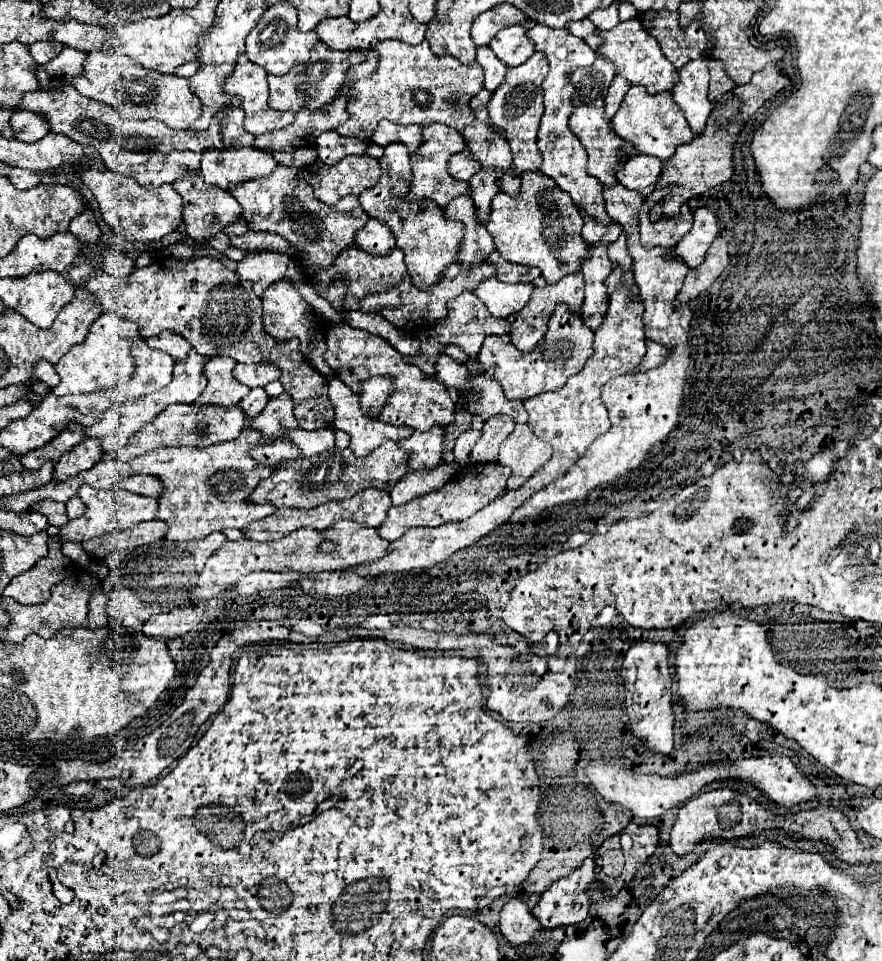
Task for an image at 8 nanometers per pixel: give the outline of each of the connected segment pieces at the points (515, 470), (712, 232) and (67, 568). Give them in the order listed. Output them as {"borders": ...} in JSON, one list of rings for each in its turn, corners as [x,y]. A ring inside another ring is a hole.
{"borders":[[[[526,423],[514,425],[514,431],[506,437],[500,447],[498,463],[508,465],[512,475],[508,477],[508,489],[516,489],[538,471],[546,461],[550,461],[552,447],[538,439]]],[[[698,207],[694,211],[694,227],[680,239],[676,251],[678,255],[682,255],[688,267],[698,267],[704,261],[708,247],[718,235],[720,223],[714,211],[710,207]]],[[[56,537],[48,539],[48,555],[40,559],[30,571],[16,575],[4,591],[4,597],[12,597],[22,605],[44,603],[50,597],[50,591],[62,579],[76,573],[75,564],[60,551],[60,541]]]]}

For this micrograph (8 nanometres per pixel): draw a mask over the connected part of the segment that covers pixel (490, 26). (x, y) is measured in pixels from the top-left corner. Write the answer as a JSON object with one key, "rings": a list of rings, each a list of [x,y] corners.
{"rings":[[[500,3],[488,11],[484,11],[482,15],[478,15],[478,19],[472,23],[472,39],[476,43],[476,47],[488,47],[490,39],[494,39],[494,35],[510,25],[516,23],[526,23],[526,15],[522,15],[522,11],[518,11],[518,7],[510,5],[510,3]]]}

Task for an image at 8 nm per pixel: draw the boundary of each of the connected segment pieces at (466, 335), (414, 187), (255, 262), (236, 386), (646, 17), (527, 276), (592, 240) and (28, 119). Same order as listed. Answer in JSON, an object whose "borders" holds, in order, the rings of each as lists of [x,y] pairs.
{"borders":[[[[462,293],[462,295],[454,297],[446,307],[448,307],[448,315],[444,319],[440,319],[428,331],[418,333],[418,337],[422,339],[420,355],[406,357],[408,363],[416,363],[428,375],[434,375],[434,359],[436,359],[438,353],[442,353],[444,345],[448,345],[448,343],[458,345],[466,355],[470,353],[474,357],[480,351],[480,345],[484,343],[484,339],[488,335],[506,335],[510,331],[508,319],[494,319],[494,315],[490,315],[486,311],[486,305],[476,295],[472,295],[472,293]]],[[[432,123],[432,125],[424,127],[424,141],[418,147],[418,151],[410,155],[412,157],[412,183],[406,193],[406,199],[414,199],[414,201],[432,199],[444,207],[446,203],[450,203],[450,199],[454,199],[458,195],[470,195],[470,183],[454,181],[454,177],[446,171],[450,157],[463,151],[464,148],[464,137],[456,129],[440,125],[440,123]]],[[[256,251],[246,259],[242,259],[236,271],[242,281],[250,279],[254,283],[252,287],[254,293],[262,297],[270,285],[274,285],[284,277],[288,261],[290,261],[290,255],[282,255],[274,251]]],[[[210,357],[204,367],[204,375],[208,379],[206,389],[196,399],[196,405],[222,405],[232,407],[238,405],[242,397],[248,395],[250,387],[238,383],[232,377],[236,361],[230,357]]],[[[646,11],[642,13],[644,29],[654,35],[664,51],[664,55],[674,63],[676,69],[692,59],[706,53],[706,33],[696,27],[680,27],[678,13],[670,11]]],[[[504,259],[498,265],[498,279],[504,283],[532,283],[536,277],[540,277],[538,267],[506,263]]],[[[592,219],[586,221],[586,225],[584,225],[584,229],[582,229],[582,237],[584,237],[584,241],[590,243],[590,245],[598,245],[598,243],[606,243],[606,245],[608,245],[606,237],[602,239],[600,235],[596,235],[596,231],[594,231],[596,227],[606,227],[606,225],[602,225],[602,223],[594,223]]],[[[14,111],[10,125],[16,133],[16,139],[24,143],[40,141],[50,133],[50,127],[46,127],[46,119],[42,119],[42,115],[34,115],[32,111]]]]}

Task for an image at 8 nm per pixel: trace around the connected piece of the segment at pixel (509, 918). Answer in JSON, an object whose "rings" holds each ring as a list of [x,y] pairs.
{"rings":[[[524,895],[512,897],[504,905],[504,909],[500,913],[500,931],[512,945],[530,941],[530,937],[534,935],[534,931],[538,927],[540,927],[540,923],[538,923],[538,919],[532,917],[532,911],[530,911]]]}

